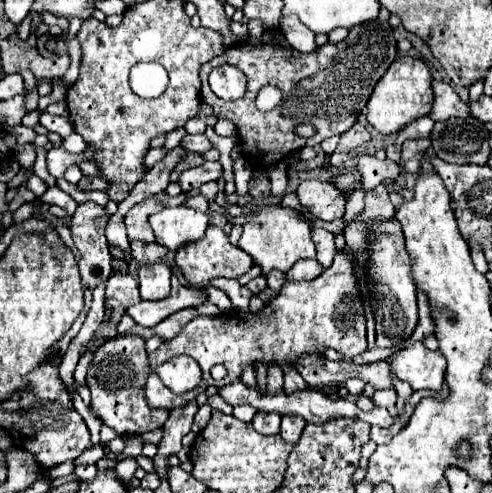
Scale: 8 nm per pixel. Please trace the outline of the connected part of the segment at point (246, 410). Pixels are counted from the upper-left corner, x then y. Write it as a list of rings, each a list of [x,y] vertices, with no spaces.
[[[239,405],[233,408],[233,415],[243,422],[250,423],[257,410],[250,405]]]

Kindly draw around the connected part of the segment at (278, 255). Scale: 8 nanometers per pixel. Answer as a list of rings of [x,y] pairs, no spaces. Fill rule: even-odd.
[[[267,200],[253,210],[251,220],[243,224],[239,248],[245,250],[253,258],[253,262],[261,266],[263,274],[267,274],[273,268],[287,272],[297,260],[315,258],[315,244],[311,240],[309,220],[299,218],[295,210],[283,208],[277,200]]]

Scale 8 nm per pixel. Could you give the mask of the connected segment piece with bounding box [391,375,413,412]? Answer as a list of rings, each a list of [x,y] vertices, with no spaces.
[[[391,375],[391,380],[393,386],[395,386],[395,390],[397,390],[397,394],[399,394],[399,398],[397,398],[397,410],[401,412],[403,406],[409,402],[411,394],[413,394],[413,388],[407,382],[401,382],[395,375]]]

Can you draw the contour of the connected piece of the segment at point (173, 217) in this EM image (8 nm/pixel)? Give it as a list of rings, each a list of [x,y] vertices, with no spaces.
[[[177,206],[177,208],[165,208],[149,218],[149,224],[155,232],[155,238],[159,244],[167,246],[171,252],[175,252],[179,246],[187,242],[195,242],[203,238],[209,222],[205,212],[197,212],[189,206]]]

